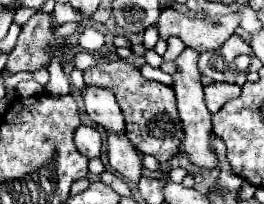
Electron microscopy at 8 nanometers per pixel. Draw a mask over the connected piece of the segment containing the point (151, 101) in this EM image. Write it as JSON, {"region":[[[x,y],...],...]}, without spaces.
{"region":[[[128,61],[100,63],[98,67],[84,71],[84,81],[86,85],[110,89],[116,95],[118,105],[126,117],[126,135],[140,153],[154,155],[160,163],[166,163],[182,153],[180,147],[184,143],[184,127],[180,127],[178,121],[180,115],[176,111],[176,95],[172,87],[144,79],[140,69]]]}

